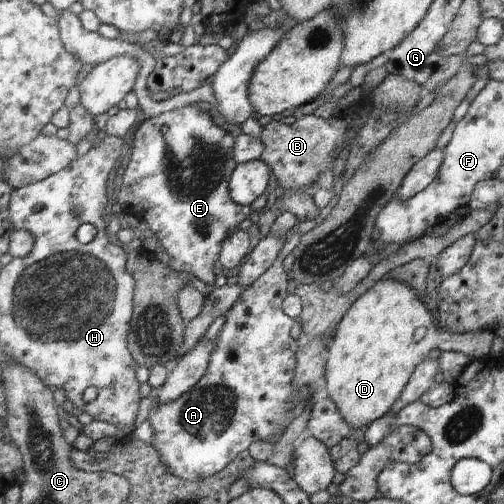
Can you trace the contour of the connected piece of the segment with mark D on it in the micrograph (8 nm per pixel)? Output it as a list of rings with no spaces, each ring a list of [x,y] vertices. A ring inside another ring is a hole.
[[[385,277],[358,296],[336,326],[327,344],[323,395],[333,402],[341,418],[350,426],[351,432],[360,432],[375,419],[387,414],[407,384],[413,369],[427,358],[429,350],[438,348],[440,351],[457,351],[469,361],[485,359],[489,356],[494,335],[495,332],[492,331],[453,334],[441,332],[412,288],[405,283]]]

